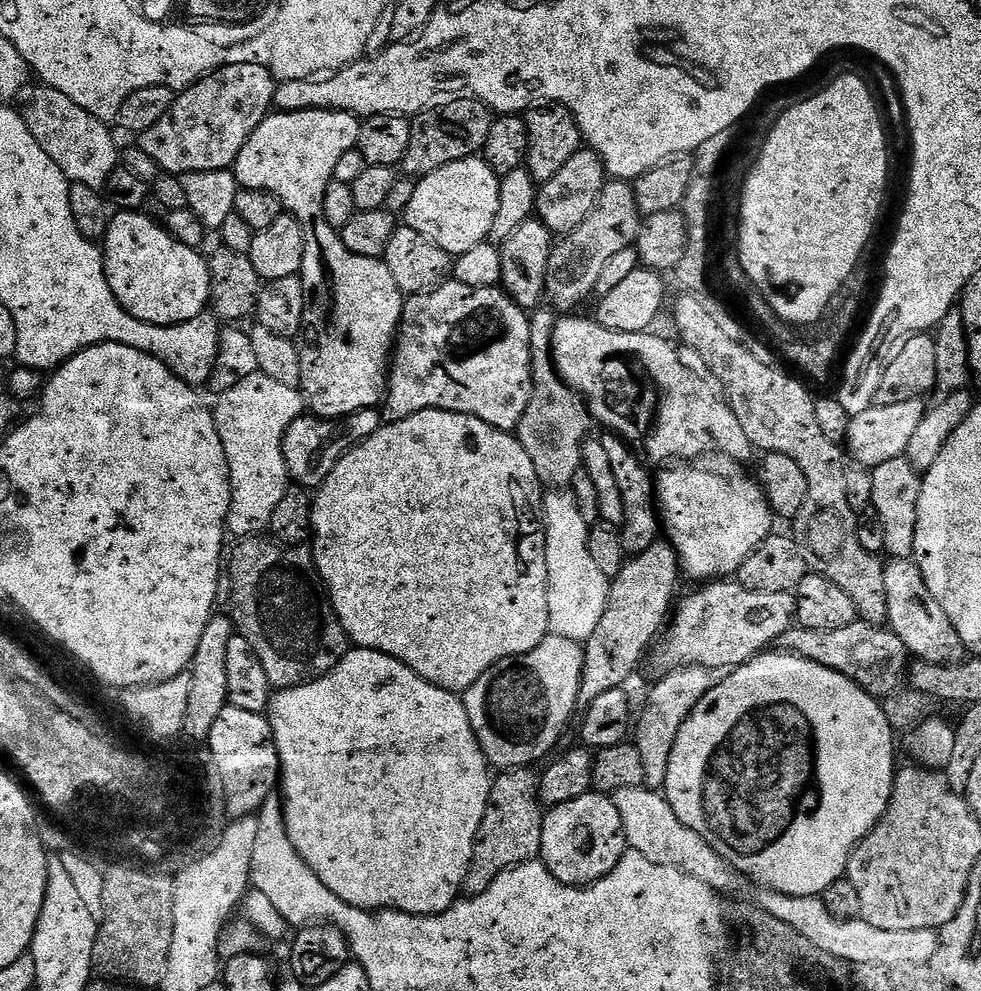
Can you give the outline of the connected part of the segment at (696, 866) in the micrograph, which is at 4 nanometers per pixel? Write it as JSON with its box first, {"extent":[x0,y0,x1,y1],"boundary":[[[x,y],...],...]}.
{"extent":[614,786,940,967],"boundary":[[[645,786],[618,790],[614,793],[614,799],[618,814],[622,814],[622,826],[631,851],[642,854],[642,858],[650,858],[650,862],[658,866],[680,868],[721,894],[748,892],[753,888],[755,907],[774,914],[774,918],[778,918],[778,922],[786,922],[786,926],[794,926],[794,930],[834,958],[844,959],[851,966],[855,960],[887,965],[901,963],[902,967],[909,963],[931,965],[935,961],[940,938],[933,929],[878,930],[878,926],[870,926],[870,922],[859,918],[840,920],[826,910],[820,896],[791,896],[763,886],[754,887],[753,881],[737,868],[731,868],[726,858],[722,858],[718,850],[714,850],[714,846],[702,838],[702,834],[694,834],[694,830],[690,830],[690,826],[686,826],[682,818],[674,814],[667,796]]]}

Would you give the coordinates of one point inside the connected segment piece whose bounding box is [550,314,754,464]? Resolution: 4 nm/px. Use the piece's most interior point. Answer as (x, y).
(597, 363)

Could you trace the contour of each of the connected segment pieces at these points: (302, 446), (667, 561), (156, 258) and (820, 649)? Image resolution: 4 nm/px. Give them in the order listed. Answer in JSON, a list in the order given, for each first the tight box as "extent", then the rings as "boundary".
[{"extent":[282,407,382,490],"boundary":[[[379,407],[367,408],[338,420],[323,420],[321,416],[305,414],[290,422],[282,442],[282,454],[291,483],[305,490],[319,488],[326,478],[330,478],[330,470],[338,466],[340,459],[374,435],[381,426],[382,412]]]},{"extent":[580,538,682,706],"boundary":[[[664,538],[656,540],[650,550],[623,562],[624,569],[617,576],[611,577],[602,619],[598,621],[594,634],[590,634],[583,645],[584,669],[580,704],[584,706],[594,702],[594,698],[606,694],[606,690],[624,688],[627,685],[626,682],[635,674],[636,667],[643,662],[644,651],[652,643],[653,647],[665,631],[677,599],[676,587],[682,581],[682,569],[676,549]]]},{"extent":[102,211,212,326],"boundary":[[[147,211],[113,215],[102,241],[104,269],[110,290],[120,305],[134,318],[154,326],[190,322],[209,307],[212,283],[208,260],[190,246],[184,246],[168,232],[158,219],[151,220]]]},{"extent":[778,618,910,698],"boundary":[[[859,618],[839,630],[810,630],[794,626],[780,636],[778,644],[783,651],[793,656],[818,662],[820,666],[850,678],[864,692],[877,698],[887,698],[901,691],[910,667],[910,653],[898,634],[894,634],[887,626],[868,624]]]}]

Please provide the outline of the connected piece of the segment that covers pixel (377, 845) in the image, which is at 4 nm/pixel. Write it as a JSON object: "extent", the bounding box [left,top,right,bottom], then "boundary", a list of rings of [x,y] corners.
{"extent":[266,647,493,916],"boundary":[[[353,647],[334,670],[308,684],[279,689],[273,695],[266,713],[272,724],[276,749],[280,755],[279,783],[282,785],[284,825],[292,845],[300,852],[305,862],[318,874],[322,886],[327,886],[342,902],[367,912],[391,910],[408,912],[411,916],[439,916],[456,903],[468,876],[468,867],[476,852],[476,835],[482,826],[486,806],[490,798],[493,777],[488,776],[490,765],[482,746],[470,726],[463,699],[450,690],[442,690],[426,678],[414,674],[410,666],[398,662],[373,648]]]}

